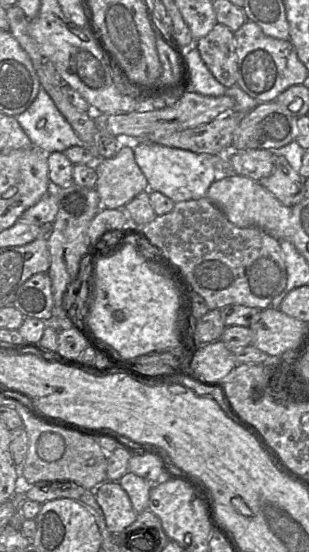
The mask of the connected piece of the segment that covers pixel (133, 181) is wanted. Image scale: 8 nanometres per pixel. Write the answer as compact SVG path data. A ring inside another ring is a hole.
M124 140L112 158L97 159L95 189L101 206L123 209L139 193L148 190L148 181L134 158L133 141Z

